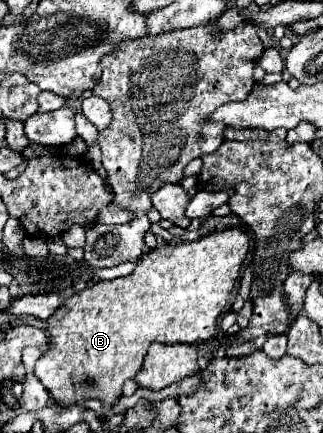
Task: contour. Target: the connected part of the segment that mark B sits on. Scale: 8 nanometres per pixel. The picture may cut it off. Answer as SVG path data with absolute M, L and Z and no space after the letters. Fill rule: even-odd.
M226 227L224 231L214 231L214 233L208 233L204 237L200 237L198 241L190 241L190 243L164 243L162 247L156 247L156 249L150 249L134 267L134 271L128 275L128 277L118 277L118 279L112 279L112 281L98 281L90 287L86 287L84 291L72 295L70 299L66 299L52 317L48 317L46 321L46 331L48 331L48 339L50 339L50 349L36 361L36 377L42 381L42 385L48 389L48 393L60 403L60 405L72 405L76 403L78 399L100 399L104 403L104 411L108 411L120 397L120 391L122 391L122 385L126 379L132 379L140 367L142 367L142 361L144 361L144 355L150 347L150 343L158 341L158 343L200 343L200 341L206 341L210 337L214 337L216 333L216 325L218 325L218 317L222 315L222 311L226 311L226 305L228 305L228 299L230 299L230 291L234 289L234 283L236 279L240 277L240 271L242 271L242 265L244 265L244 259L250 251L250 233L244 231L244 229L238 229L238 227ZM86 377L92 377L94 383L86 383L86 381L80 381L80 379L86 379Z

